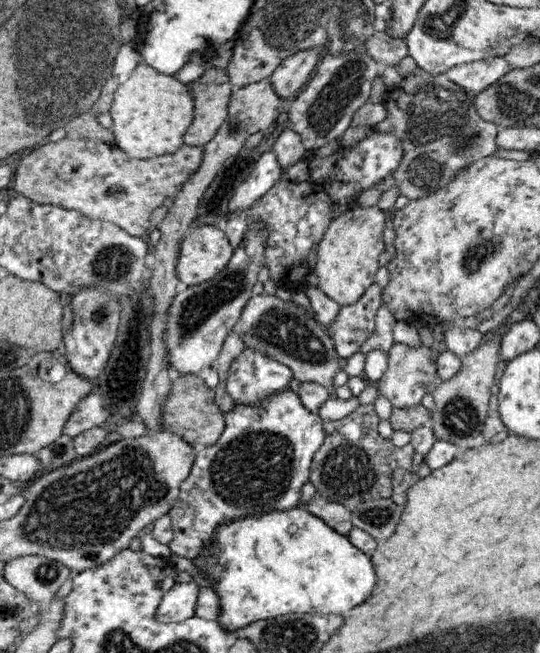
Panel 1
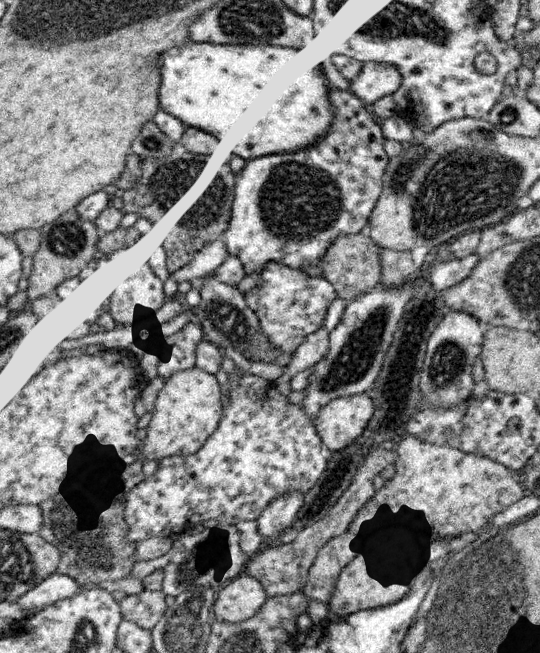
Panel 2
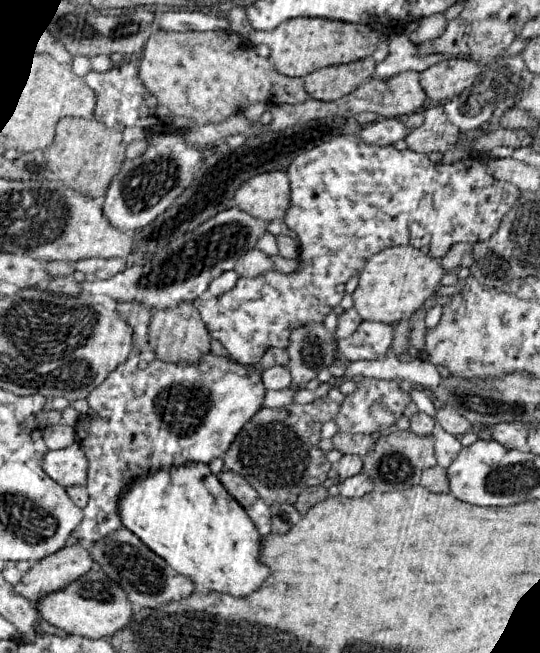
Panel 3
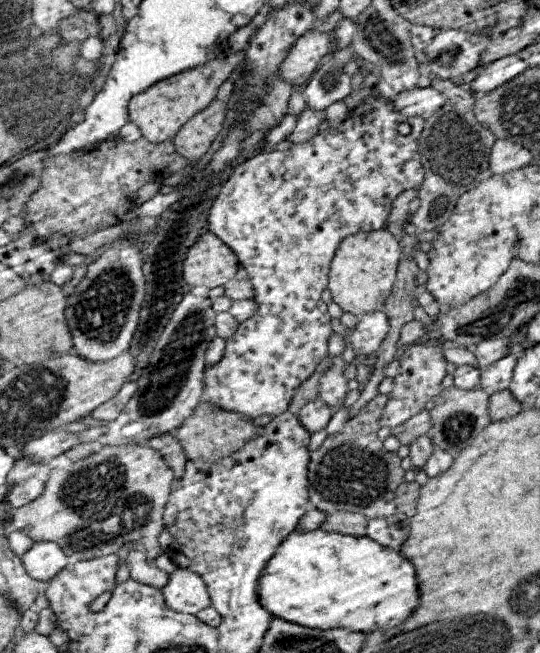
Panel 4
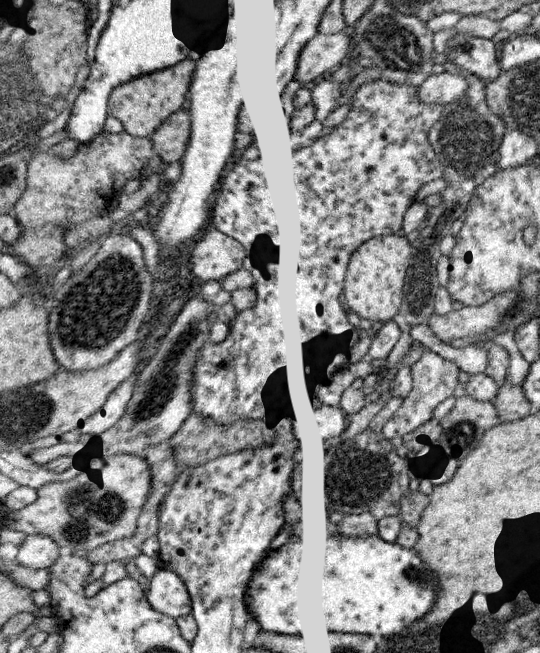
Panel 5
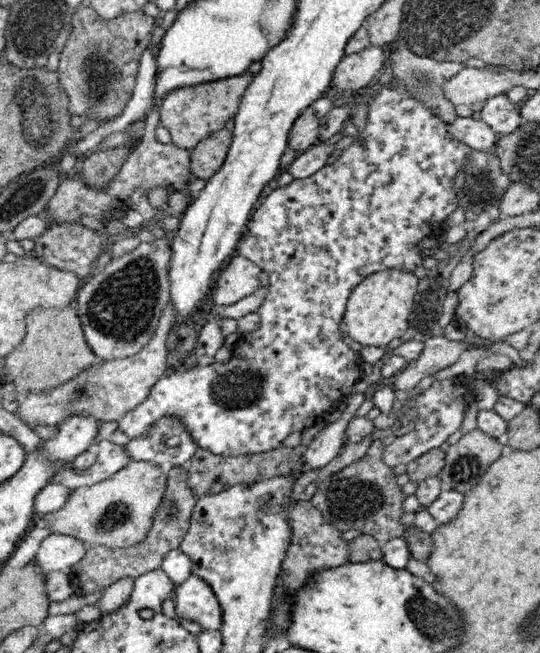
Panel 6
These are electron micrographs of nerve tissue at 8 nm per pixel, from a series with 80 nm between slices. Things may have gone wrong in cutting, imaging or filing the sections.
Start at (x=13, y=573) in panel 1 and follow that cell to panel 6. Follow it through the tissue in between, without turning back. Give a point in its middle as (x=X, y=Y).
(x=60, y=555)

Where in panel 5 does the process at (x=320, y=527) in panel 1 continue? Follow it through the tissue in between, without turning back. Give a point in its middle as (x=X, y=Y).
(x=333, y=584)

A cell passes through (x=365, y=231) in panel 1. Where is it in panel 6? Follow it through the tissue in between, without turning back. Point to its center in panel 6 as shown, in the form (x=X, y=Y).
(x=381, y=309)

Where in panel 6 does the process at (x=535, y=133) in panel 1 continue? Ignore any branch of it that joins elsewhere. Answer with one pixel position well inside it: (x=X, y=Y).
(x=520, y=198)

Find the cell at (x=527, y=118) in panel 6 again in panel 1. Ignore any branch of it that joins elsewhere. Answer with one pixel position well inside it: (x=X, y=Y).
(x=476, y=77)

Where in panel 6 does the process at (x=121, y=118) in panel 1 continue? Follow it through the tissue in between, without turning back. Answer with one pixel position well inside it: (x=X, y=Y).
(x=192, y=115)

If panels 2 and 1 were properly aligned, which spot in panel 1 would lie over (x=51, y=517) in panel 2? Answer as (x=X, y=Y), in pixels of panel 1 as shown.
(x=483, y=146)

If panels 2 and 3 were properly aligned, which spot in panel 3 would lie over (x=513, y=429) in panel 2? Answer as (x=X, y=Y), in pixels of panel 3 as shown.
(x=120, y=94)

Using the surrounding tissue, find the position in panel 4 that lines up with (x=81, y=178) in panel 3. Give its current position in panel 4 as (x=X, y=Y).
(x=41, y=345)

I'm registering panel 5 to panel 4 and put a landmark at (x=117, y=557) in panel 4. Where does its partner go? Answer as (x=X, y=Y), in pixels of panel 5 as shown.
(x=102, y=557)

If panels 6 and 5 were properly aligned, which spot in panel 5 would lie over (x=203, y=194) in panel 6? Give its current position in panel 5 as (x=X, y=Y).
(x=168, y=177)

